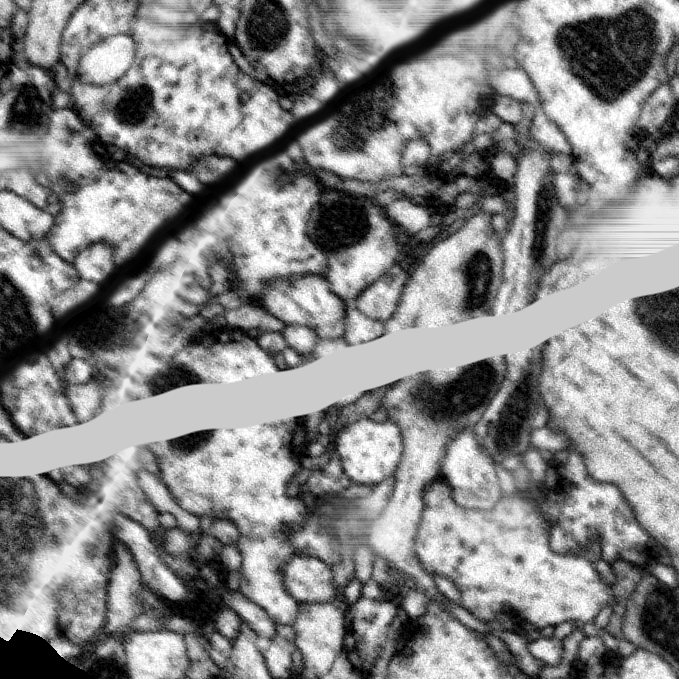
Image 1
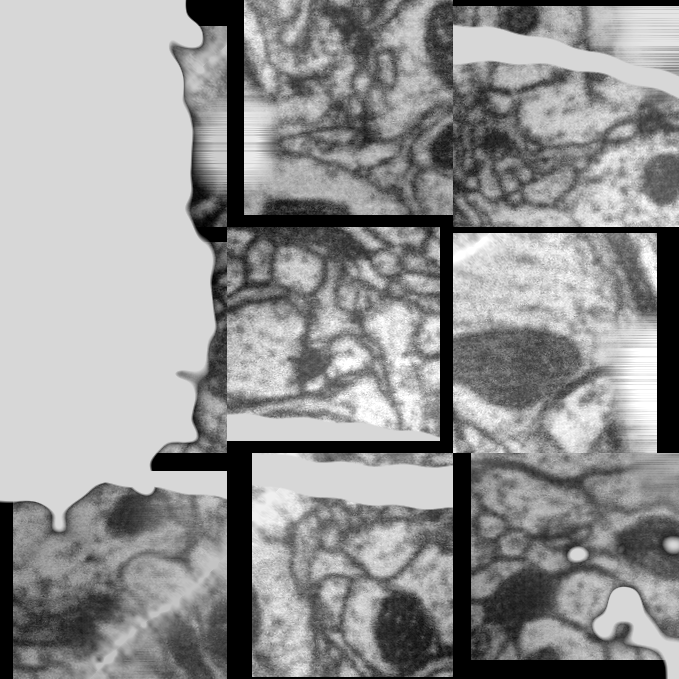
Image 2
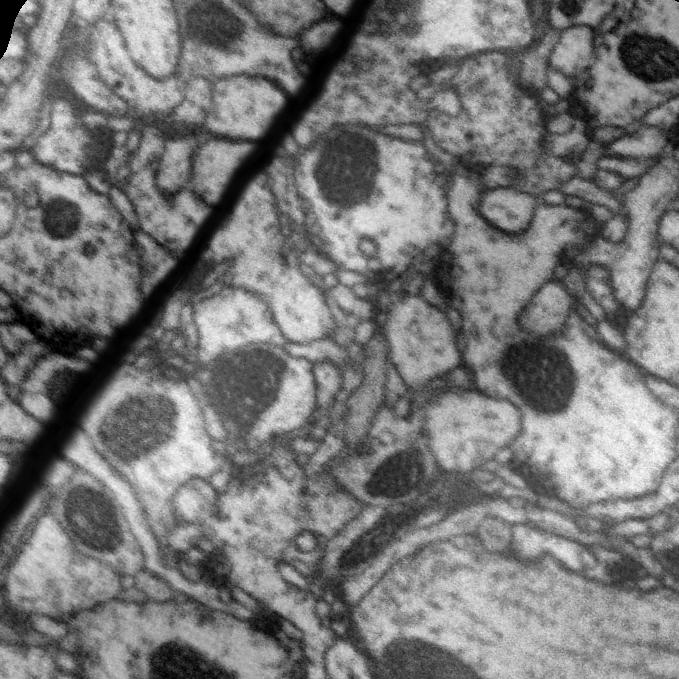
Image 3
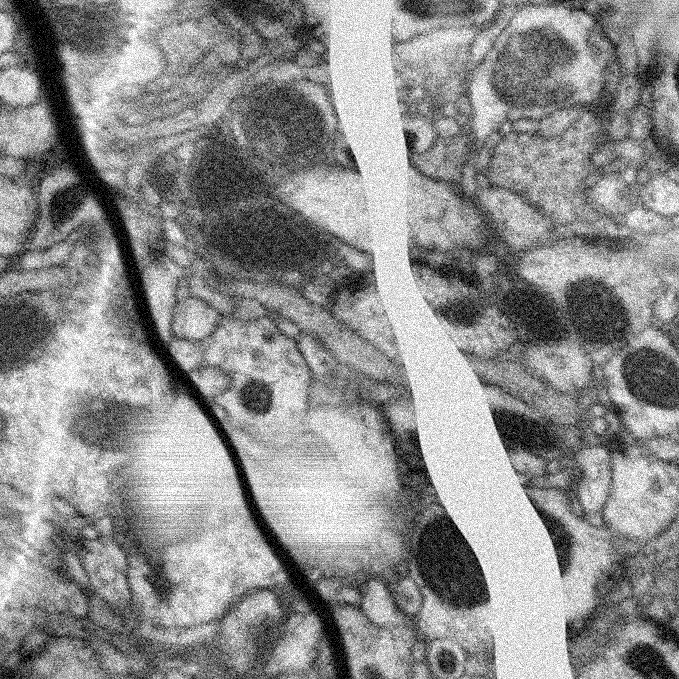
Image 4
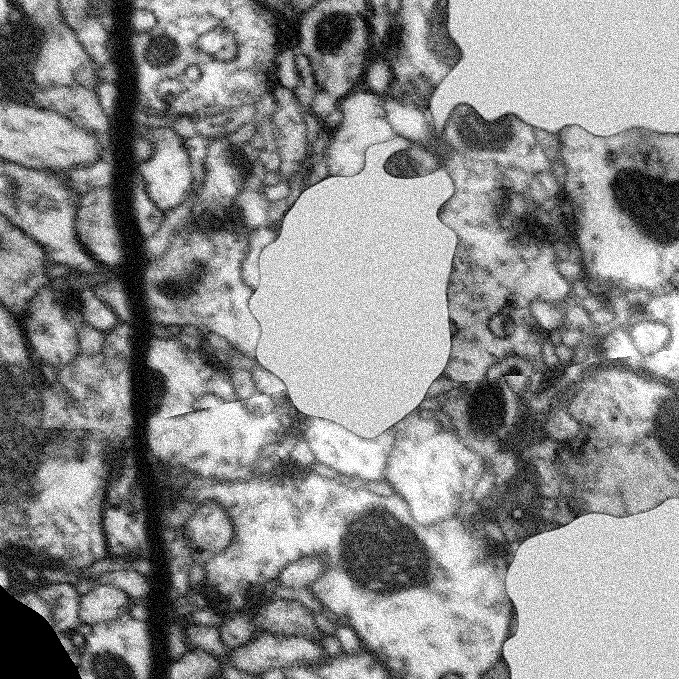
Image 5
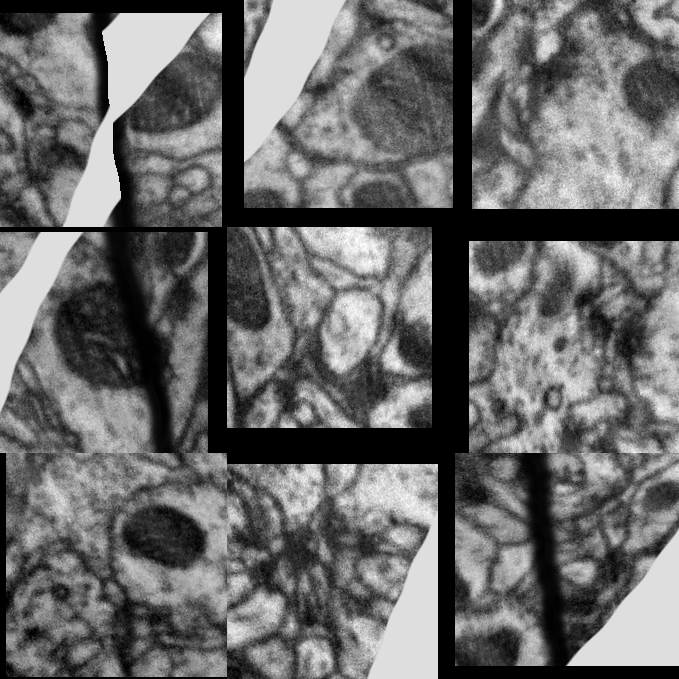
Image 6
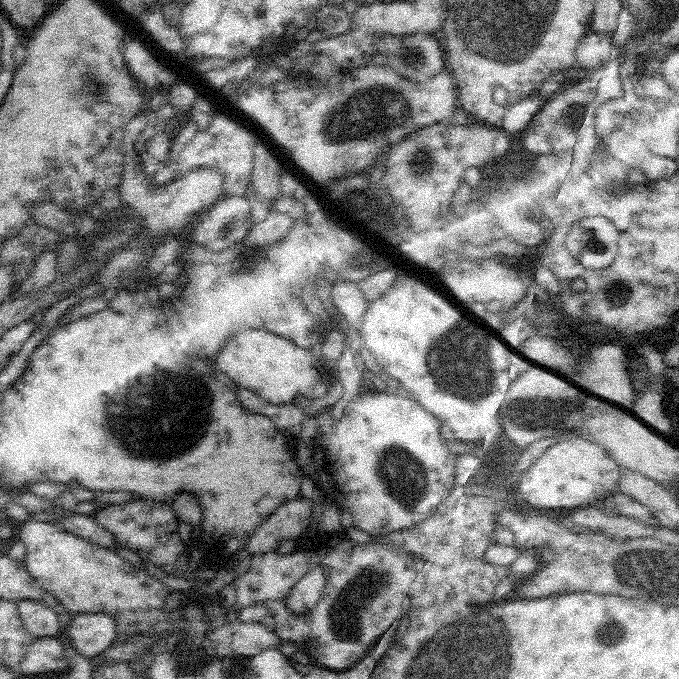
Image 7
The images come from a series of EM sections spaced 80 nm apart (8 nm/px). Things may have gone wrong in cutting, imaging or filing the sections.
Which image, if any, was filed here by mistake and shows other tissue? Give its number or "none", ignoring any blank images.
4

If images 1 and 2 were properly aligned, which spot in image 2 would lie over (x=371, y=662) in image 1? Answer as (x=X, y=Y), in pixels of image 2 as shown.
(x=324, y=320)

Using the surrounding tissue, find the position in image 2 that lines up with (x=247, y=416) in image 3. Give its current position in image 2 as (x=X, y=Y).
(x=387, y=663)

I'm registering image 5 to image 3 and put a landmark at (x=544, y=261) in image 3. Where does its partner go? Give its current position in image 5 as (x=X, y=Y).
(x=264, y=567)

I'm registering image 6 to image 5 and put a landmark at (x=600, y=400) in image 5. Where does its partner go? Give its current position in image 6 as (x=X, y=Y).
(x=580, y=30)

